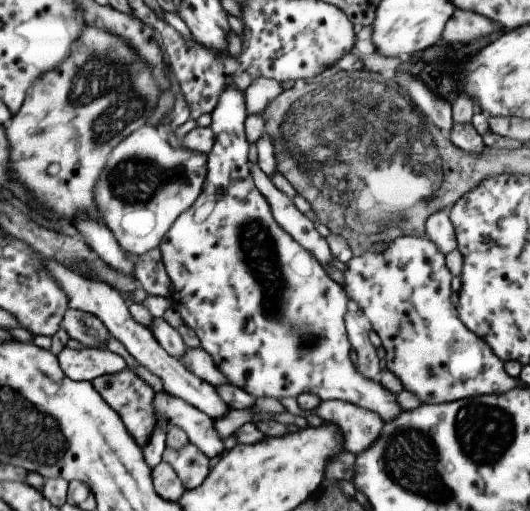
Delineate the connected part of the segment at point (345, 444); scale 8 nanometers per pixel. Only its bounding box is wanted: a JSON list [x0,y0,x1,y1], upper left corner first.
[311,400,383,455]

